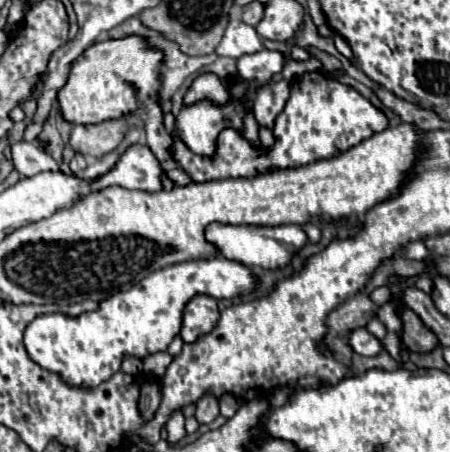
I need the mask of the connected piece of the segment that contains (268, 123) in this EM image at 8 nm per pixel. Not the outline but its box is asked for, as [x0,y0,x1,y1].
[253,79,289,129]

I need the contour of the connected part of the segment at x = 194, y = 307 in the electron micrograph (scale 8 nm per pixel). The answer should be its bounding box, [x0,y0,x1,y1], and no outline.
[181,295,219,343]

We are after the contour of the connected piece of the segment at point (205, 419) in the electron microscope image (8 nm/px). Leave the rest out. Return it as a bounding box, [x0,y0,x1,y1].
[195,395,219,423]

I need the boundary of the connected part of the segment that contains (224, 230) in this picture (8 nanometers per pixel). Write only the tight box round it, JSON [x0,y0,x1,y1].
[207,223,307,269]

